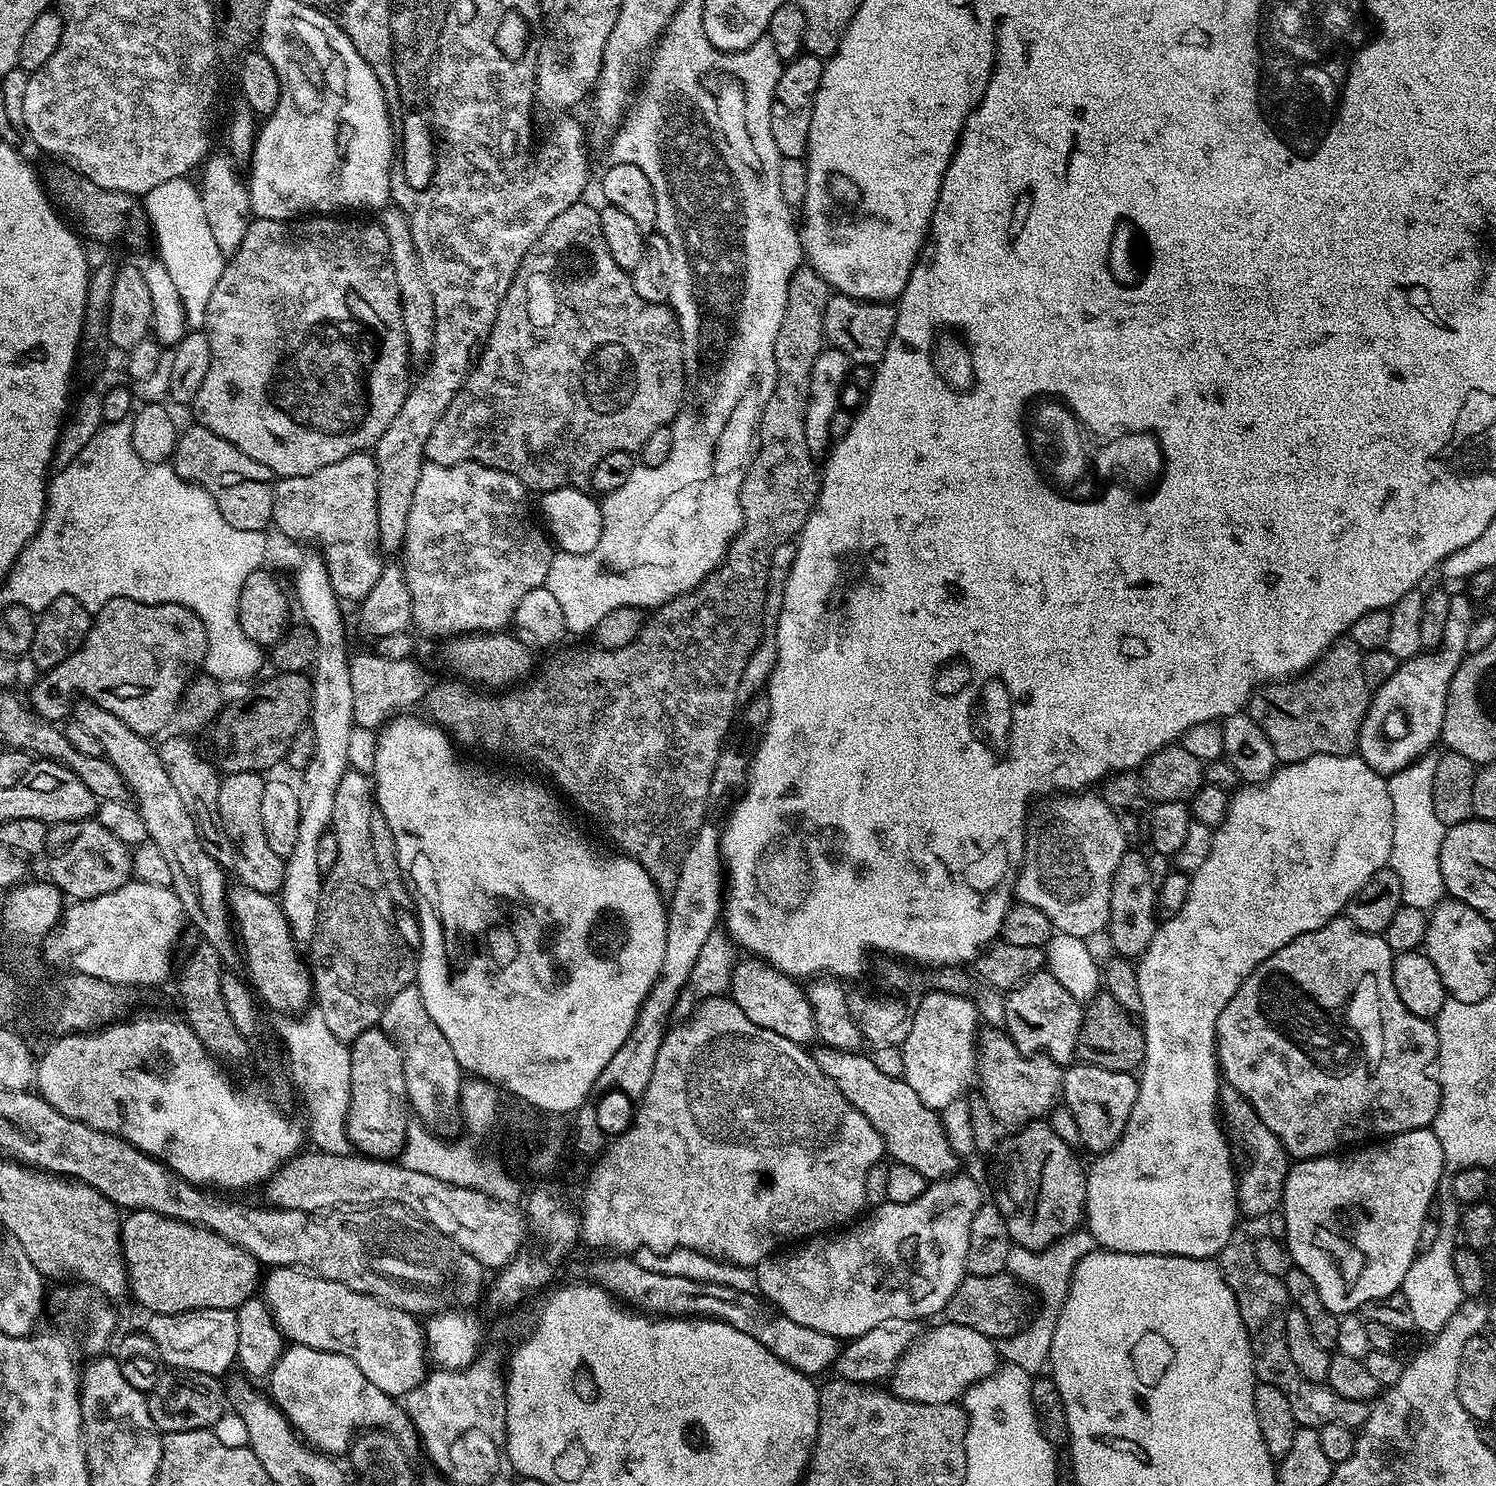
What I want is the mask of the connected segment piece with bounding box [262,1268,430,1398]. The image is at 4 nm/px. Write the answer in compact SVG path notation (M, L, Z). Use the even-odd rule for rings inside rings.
M272 1268L269 1273L269 1276L267 1273L262 1280L262 1299L272 1314L272 1321L275 1322L276 1327L280 1329L281 1333L291 1343L305 1344L314 1350L333 1352L334 1354L342 1354L346 1358L350 1358L350 1362L354 1362L354 1366L358 1366L358 1370L362 1370L362 1374L366 1374L366 1378L370 1378L370 1382L374 1382L374 1386L378 1386L378 1390L382 1390L385 1394L393 1398L407 1397L410 1390L414 1390L425 1380L426 1373L430 1368L429 1361L426 1359L426 1337L421 1323L416 1322L417 1317L413 1313L403 1312L394 1306L383 1304L381 1300L376 1300L372 1296L350 1290L346 1286L342 1286L342 1282L334 1282L321 1276L314 1276L300 1268Z

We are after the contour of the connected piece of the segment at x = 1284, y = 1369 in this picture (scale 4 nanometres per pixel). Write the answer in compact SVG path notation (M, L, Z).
M1234 1234L1230 1242L1226 1242L1220 1251L1218 1263L1221 1274L1226 1278L1226 1286L1230 1286L1238 1302L1242 1322L1248 1331L1257 1381L1274 1386L1286 1394L1299 1427L1318 1430L1322 1426L1341 1424L1353 1430L1363 1428L1370 1411L1365 1401L1342 1398L1327 1383L1307 1380L1302 1370L1294 1366L1294 1358L1290 1358L1290 1346L1286 1346L1286 1314L1290 1307L1286 1286L1281 1277L1266 1274L1266 1270L1258 1266L1256 1240L1240 1235Z

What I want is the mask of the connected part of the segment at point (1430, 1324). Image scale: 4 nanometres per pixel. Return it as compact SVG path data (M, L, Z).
M1451 1179L1441 1180L1438 1196L1438 1208L1440 1204L1438 1221L1441 1229L1438 1238L1430 1249L1421 1251L1417 1255L1410 1270L1406 1270L1406 1278L1402 1285L1406 1302L1410 1302L1410 1310L1414 1313L1416 1328L1419 1331L1428 1332L1427 1334L1435 1334L1440 1328L1446 1326L1466 1299L1462 1286L1458 1282L1458 1274L1454 1274L1454 1254L1458 1247L1458 1229L1462 1208L1451 1190Z

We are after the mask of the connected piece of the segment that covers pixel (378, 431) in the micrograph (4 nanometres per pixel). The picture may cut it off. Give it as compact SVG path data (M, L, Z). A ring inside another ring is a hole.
M312 214L307 218L297 218L294 220L253 219L252 224L246 230L246 238L242 238L242 246L238 246L235 256L227 257L224 269L222 270L222 278L218 278L218 286L214 286L214 294L210 294L210 302L206 302L206 306L202 309L202 316L204 316L202 331L208 335L208 341L210 342L210 371L206 373L206 379L202 381L202 387L198 389L198 394L194 394L190 405L190 411L196 415L193 416L195 423L206 426L206 430L218 434L218 438L226 438L226 442L238 446L238 450L242 450L242 454L250 454L250 458L254 458L254 462L262 462L262 466L269 468L273 477L276 478L314 474L314 470L322 470L322 466L330 466L330 462L342 462L342 458L346 458L350 454L369 451L382 438L382 434L386 434L390 422L394 422L394 414L398 414L398 410L402 410L402 402L408 396L408 389L410 387L408 364L410 365L410 357L408 355L406 334L404 333L398 286L394 282L392 264L388 261L390 246L386 242L386 230L378 222L372 221L371 224L368 220L344 219L348 218L337 218L332 214Z

